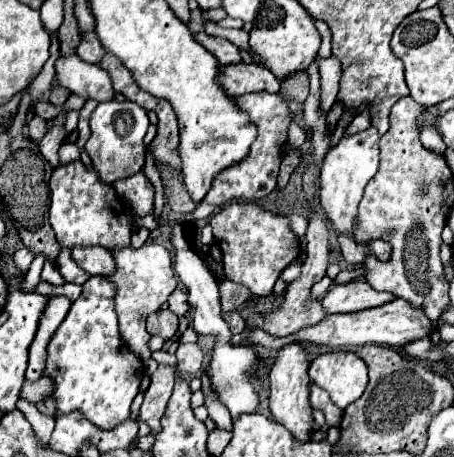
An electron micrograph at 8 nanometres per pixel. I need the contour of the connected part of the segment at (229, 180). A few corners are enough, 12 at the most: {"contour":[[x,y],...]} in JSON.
{"contour":[[280,94],[236,102],[258,126],[246,160],[216,176],[206,204],[264,198],[280,172],[290,110]]}

